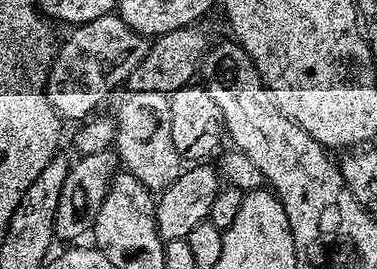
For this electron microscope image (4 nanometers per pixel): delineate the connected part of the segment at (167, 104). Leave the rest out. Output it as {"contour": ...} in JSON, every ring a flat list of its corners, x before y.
{"contour":[[137,91,136,93,124,92,119,106,113,113,115,122,115,139,113,148,119,155,122,168,135,176,146,189,162,191,171,186,179,178,181,172,181,154,177,147,173,147,173,119,171,118,171,98,166,93,159,91]]}

